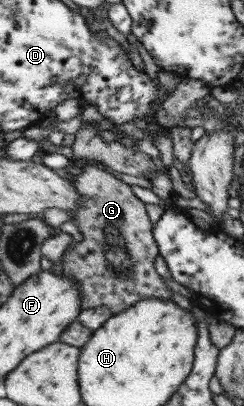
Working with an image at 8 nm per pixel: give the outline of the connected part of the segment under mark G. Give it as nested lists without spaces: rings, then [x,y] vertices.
[[[83,163],[81,166],[83,172],[75,178],[74,188],[83,201],[81,208],[72,215],[83,240],[71,241],[62,260],[62,274],[69,276],[78,287],[81,311],[107,307],[115,315],[139,300],[171,300],[164,278],[153,265],[160,252],[145,203],[135,196],[129,185],[118,180],[109,170],[83,166]]]

